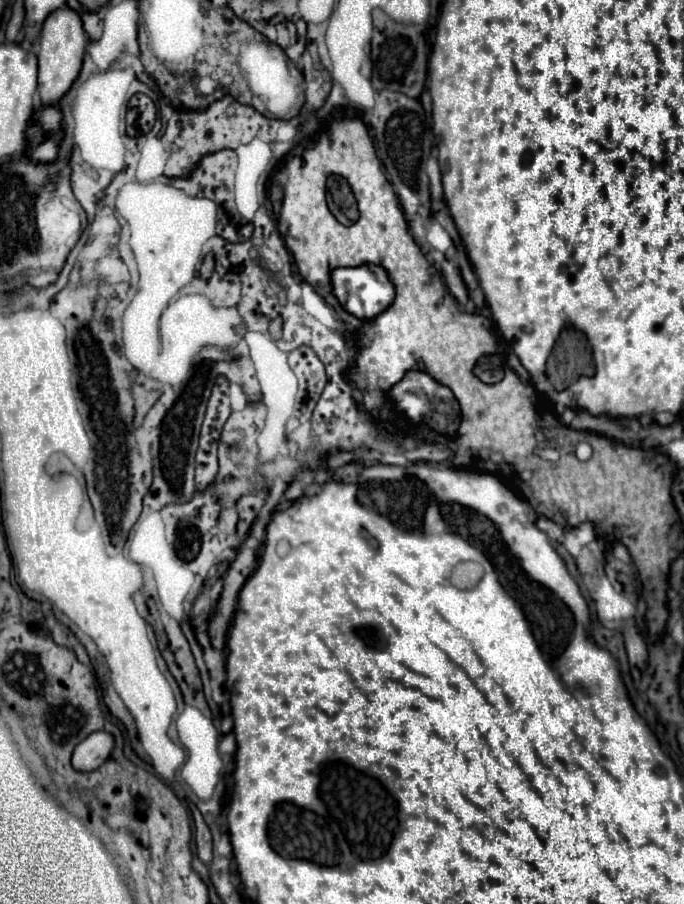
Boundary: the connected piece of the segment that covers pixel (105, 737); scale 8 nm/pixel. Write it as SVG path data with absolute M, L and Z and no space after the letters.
M93 732L75 746L73 768L81 772L91 772L109 758L111 750L113 750L113 736L107 732Z

